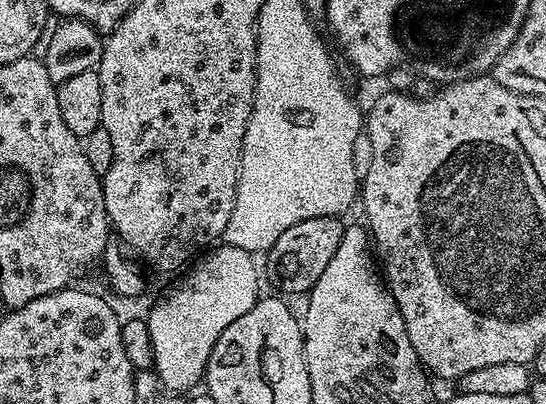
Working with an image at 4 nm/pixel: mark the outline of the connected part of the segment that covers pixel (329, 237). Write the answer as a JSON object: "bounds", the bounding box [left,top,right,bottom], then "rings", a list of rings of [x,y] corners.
{"bounds":[269,216,345,295],"rings":[[[324,216],[311,218],[304,222],[296,223],[279,236],[275,246],[269,249],[269,270],[274,282],[282,289],[282,293],[304,295],[313,288],[320,274],[326,270],[331,258],[335,256],[342,241],[345,224],[340,217]]]}

